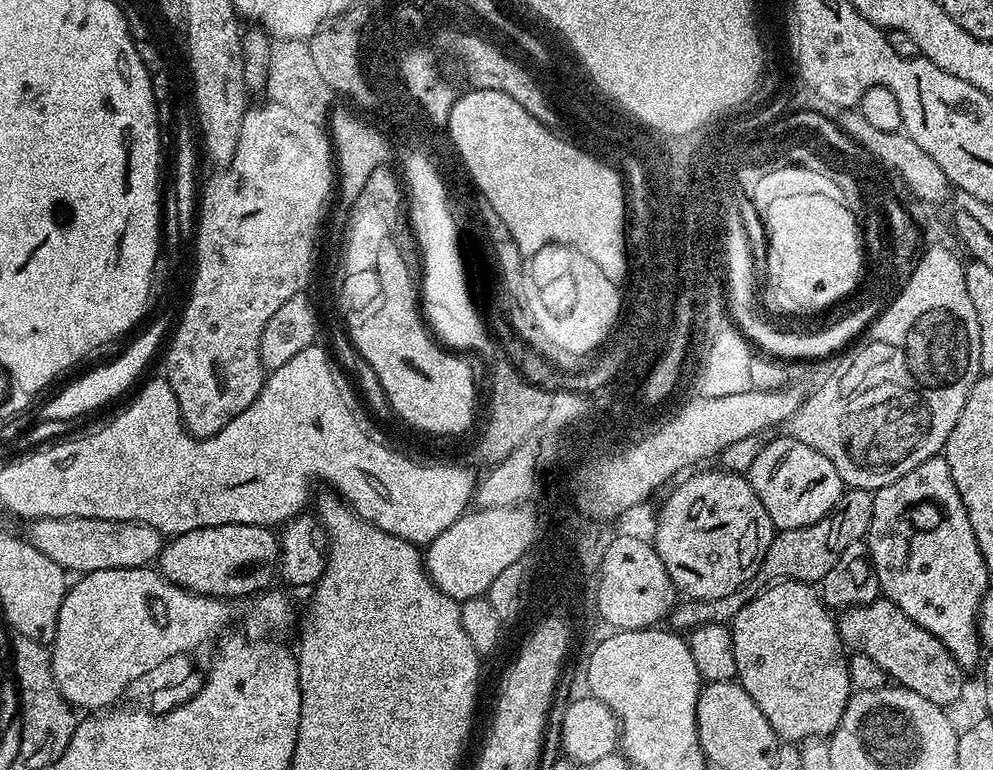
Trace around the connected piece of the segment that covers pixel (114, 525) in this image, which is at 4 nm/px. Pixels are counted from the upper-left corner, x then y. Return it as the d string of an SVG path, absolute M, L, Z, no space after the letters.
M50 518L31 521L30 542L46 558L54 558L58 566L69 573L83 574L94 570L115 568L147 568L155 565L166 543L165 533L149 524L138 524L134 520L99 520L98 518Z

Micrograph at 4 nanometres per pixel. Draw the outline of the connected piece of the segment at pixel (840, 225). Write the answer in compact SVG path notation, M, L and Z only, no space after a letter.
M790 194L788 198L774 201L761 210L758 219L768 231L768 240L776 255L776 276L780 279L780 288L785 292L781 293L789 305L808 304L808 308L819 313L822 308L838 303L843 296L851 297L856 292L854 290L860 280L860 268L862 272L862 228L858 223L857 213L849 210L843 200L834 202L821 194Z

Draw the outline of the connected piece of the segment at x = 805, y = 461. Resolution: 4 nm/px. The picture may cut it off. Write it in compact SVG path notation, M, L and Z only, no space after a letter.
M780 434L769 444L767 441L758 455L751 457L746 479L762 506L766 506L766 514L770 514L772 527L776 530L810 526L823 516L831 516L832 509L846 491L844 480L826 454L810 450L806 442L798 442L787 434Z

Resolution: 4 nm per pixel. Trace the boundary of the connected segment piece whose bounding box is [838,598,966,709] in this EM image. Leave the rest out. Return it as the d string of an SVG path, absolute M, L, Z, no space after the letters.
M887 598L857 608L843 609L838 616L838 627L841 640L853 653L861 652L866 654L866 658L874 658L874 662L878 662L878 666L889 681L895 682L899 687L914 690L914 694L922 694L926 702L934 702L938 707L947 709L949 705L955 703L962 692L966 672L954 658L954 654L950 654L943 642L934 638L934 634L930 634L930 630L922 630L922 626L906 618L906 614L902 614L902 610L898 610L898 606L894 606L894 602Z

